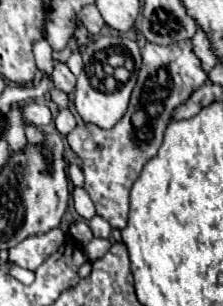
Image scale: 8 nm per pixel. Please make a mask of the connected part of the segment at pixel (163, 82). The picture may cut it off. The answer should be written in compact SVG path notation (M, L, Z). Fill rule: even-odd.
M185 40L185 44L171 44L169 48L145 44L141 56L143 64L125 116L109 130L85 122L77 124L75 130L67 134L69 146L81 158L85 190L89 192L97 214L105 218L111 228L117 230L123 230L127 226L129 188L139 178L143 166L157 156L157 150L163 142L163 134L173 120L175 108L185 104L189 96L207 80L207 74L201 70L189 40Z

